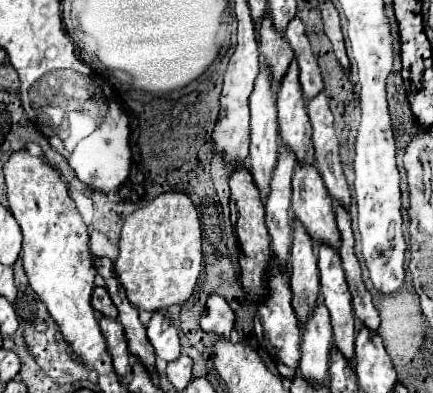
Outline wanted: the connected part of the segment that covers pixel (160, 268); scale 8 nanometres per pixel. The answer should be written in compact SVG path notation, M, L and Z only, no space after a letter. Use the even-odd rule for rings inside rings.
M163 193L125 219L115 273L135 307L157 311L185 303L199 279L201 261L201 223L197 209L185 193Z

